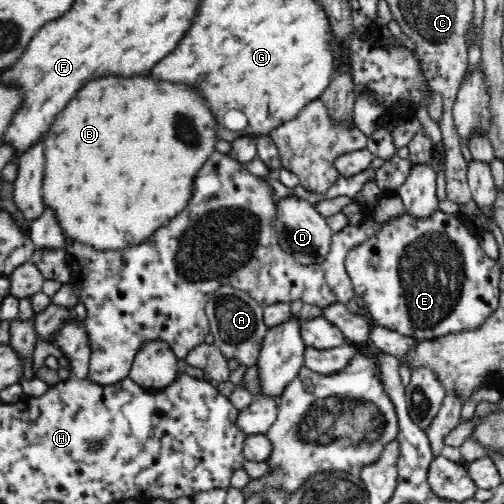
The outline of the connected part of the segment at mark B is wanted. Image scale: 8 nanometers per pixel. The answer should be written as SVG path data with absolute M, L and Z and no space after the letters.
M136 76L136 78L100 78L90 84L86 84L78 96L56 116L56 122L52 124L44 144L44 158L46 158L46 170L44 170L44 186L42 186L42 201L44 208L54 210L56 220L66 241L78 242L90 246L94 250L128 250L132 246L138 246L142 242L148 242L156 230L168 225L176 214L180 214L192 196L193 182L196 173L199 172L208 157L215 151L214 146L219 138L216 136L216 120L206 108L206 102L188 86L182 84L170 84L170 82L156 82L150 76Z

